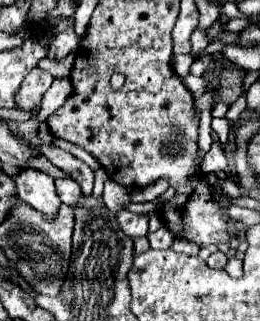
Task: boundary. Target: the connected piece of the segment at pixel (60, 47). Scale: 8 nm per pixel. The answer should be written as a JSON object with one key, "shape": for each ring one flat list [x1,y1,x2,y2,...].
{"shape":[[74,18,68,26,68,30,64,30,64,34,58,34,56,38,49,45,47,57,50,59,60,60,60,58,66,58,70,52,78,50,78,44,80,44,80,38,76,38,74,30,72,30,72,24,74,24]]}

